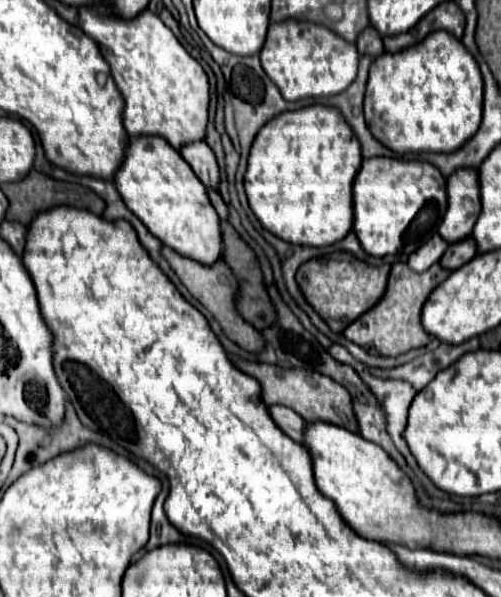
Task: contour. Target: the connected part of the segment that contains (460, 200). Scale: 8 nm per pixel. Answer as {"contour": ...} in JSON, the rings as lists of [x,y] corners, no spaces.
{"contour":[[[458,168],[448,178],[448,212],[438,232],[446,242],[458,242],[458,238],[470,236],[474,222],[478,220],[480,194],[478,194],[478,170]]]}

